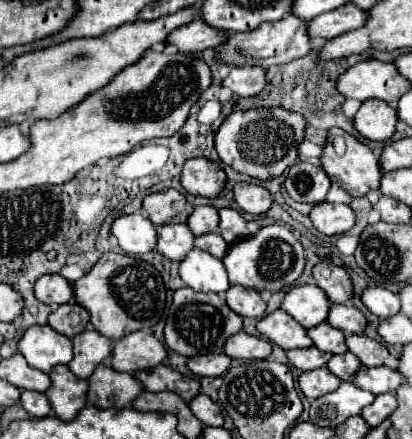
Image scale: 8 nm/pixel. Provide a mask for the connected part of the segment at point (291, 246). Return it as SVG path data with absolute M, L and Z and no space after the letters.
M269 225L269 227L263 227L257 235L247 237L245 241L239 241L237 245L231 245L229 253L223 257L223 263L227 267L231 285L243 285L257 291L265 289L275 293L295 285L297 279L303 275L305 251L289 227Z

